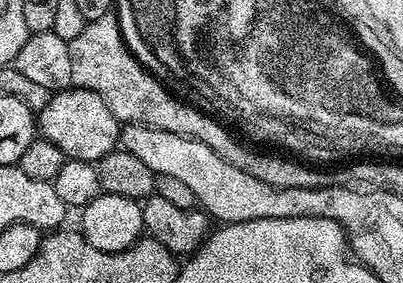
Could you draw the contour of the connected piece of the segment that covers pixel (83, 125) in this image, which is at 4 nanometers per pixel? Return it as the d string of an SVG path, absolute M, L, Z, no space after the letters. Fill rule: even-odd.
M72 88L52 93L51 99L37 114L37 130L48 138L67 158L98 164L109 152L117 149L121 142L121 123L109 112L105 100L97 92Z

